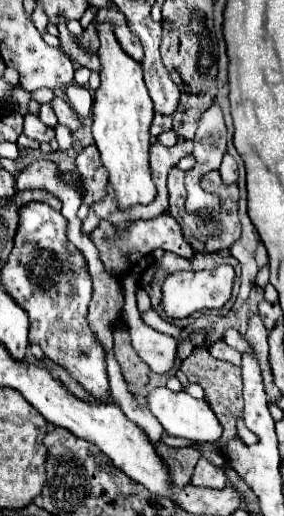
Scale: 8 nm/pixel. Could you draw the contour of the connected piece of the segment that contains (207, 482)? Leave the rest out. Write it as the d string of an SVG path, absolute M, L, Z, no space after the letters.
M202 459L202 461L198 461L198 465L194 469L192 485L224 489L228 485L228 479L226 479L226 473L224 473L222 467L216 467L208 459Z

